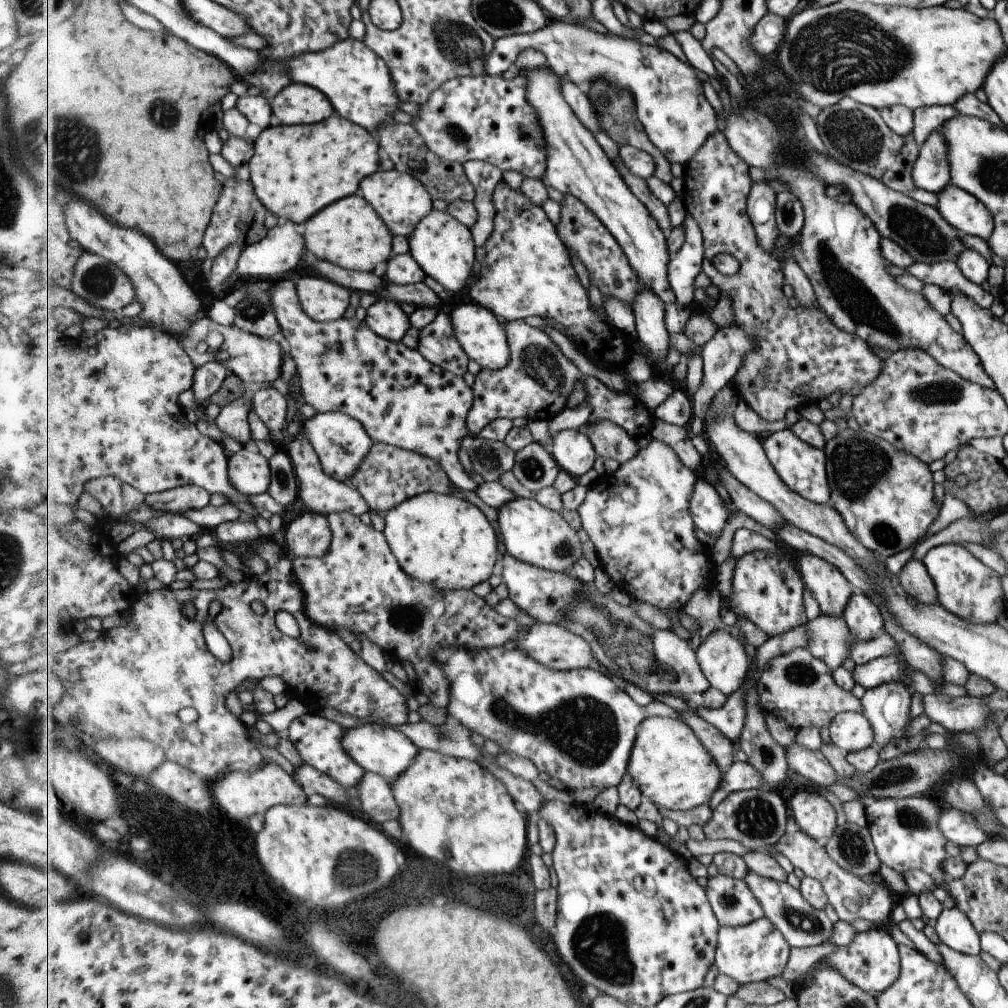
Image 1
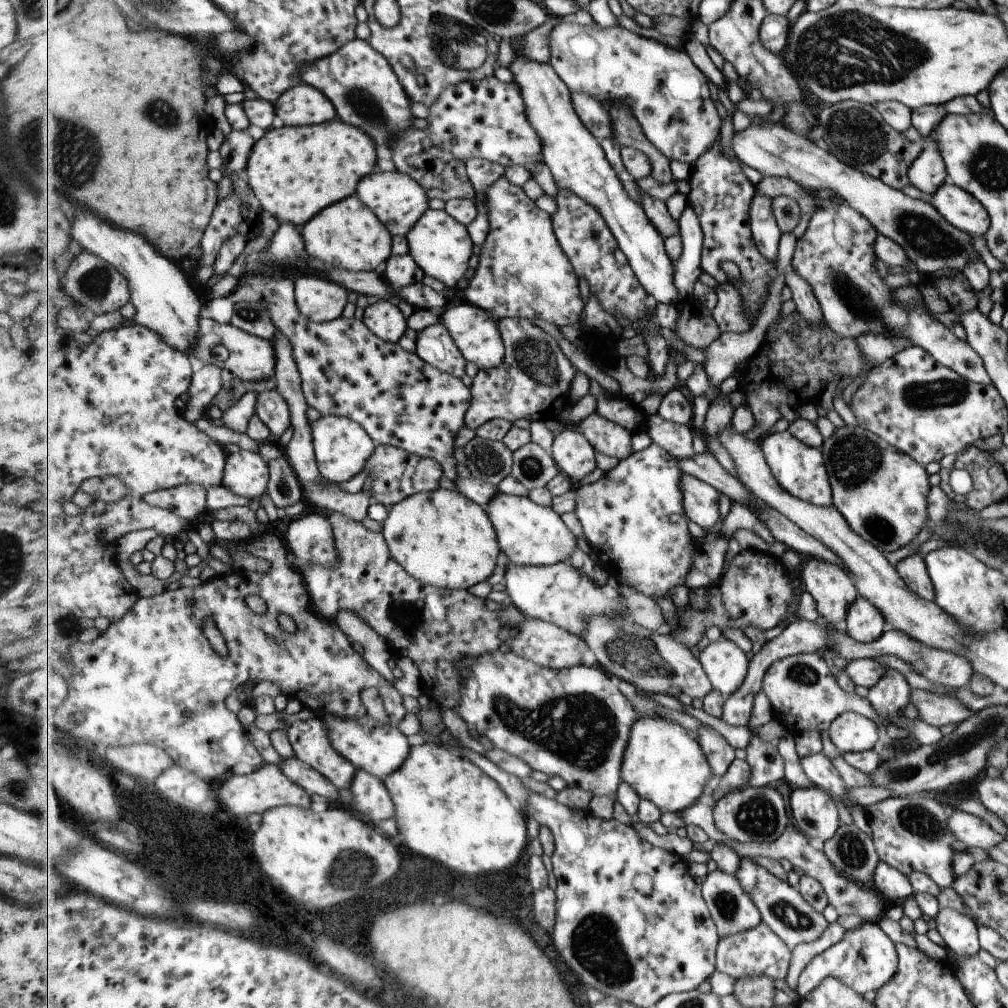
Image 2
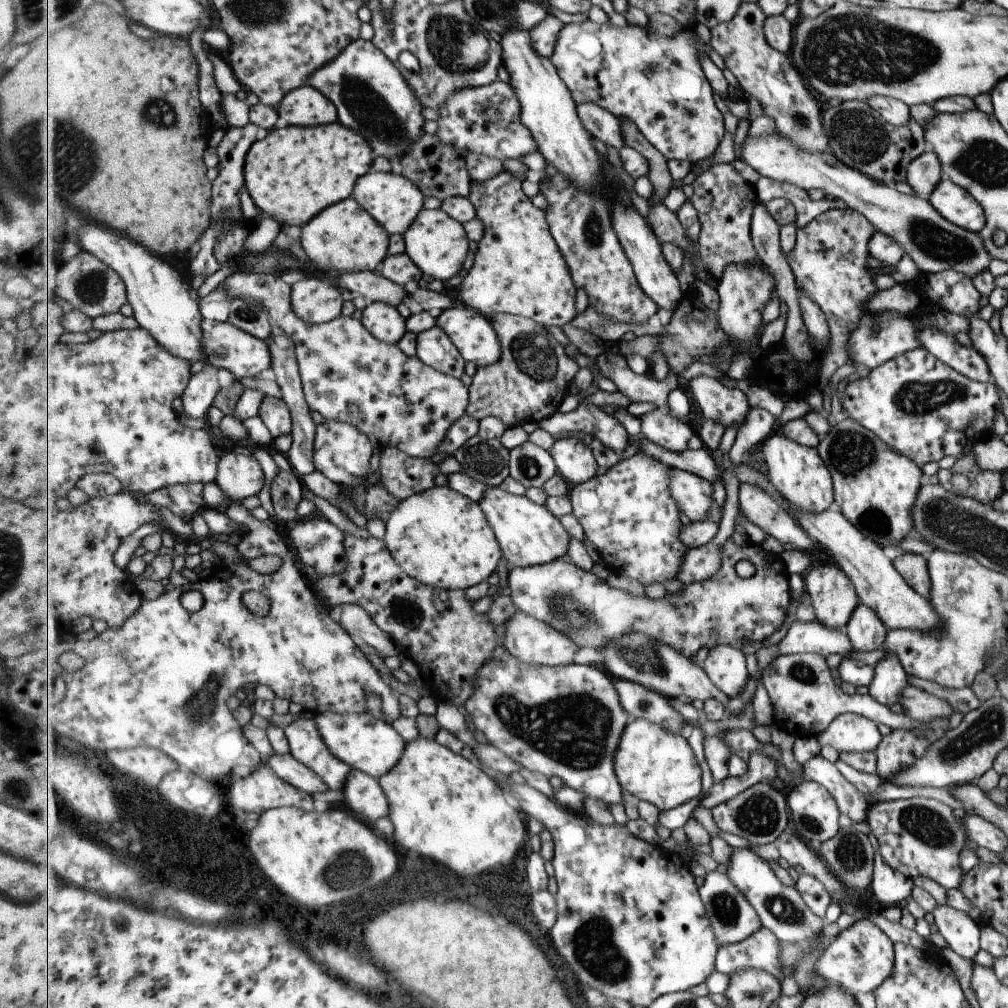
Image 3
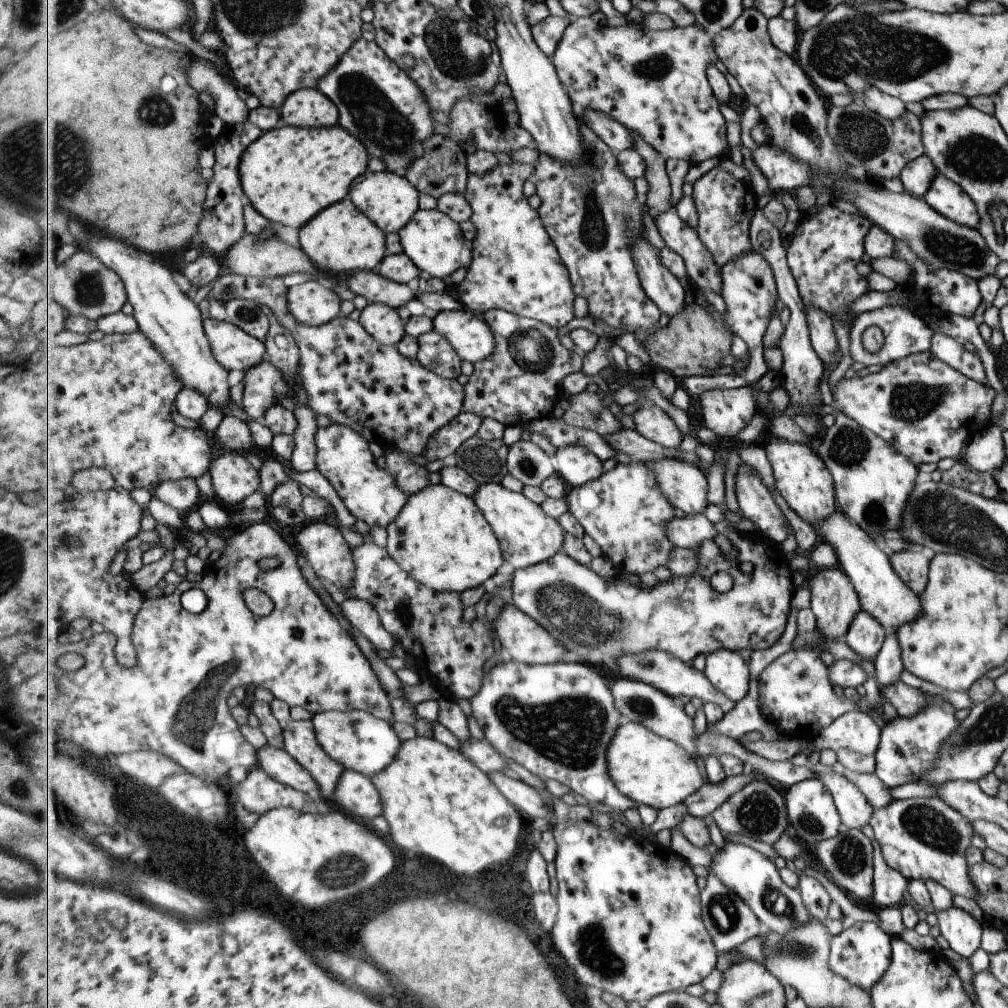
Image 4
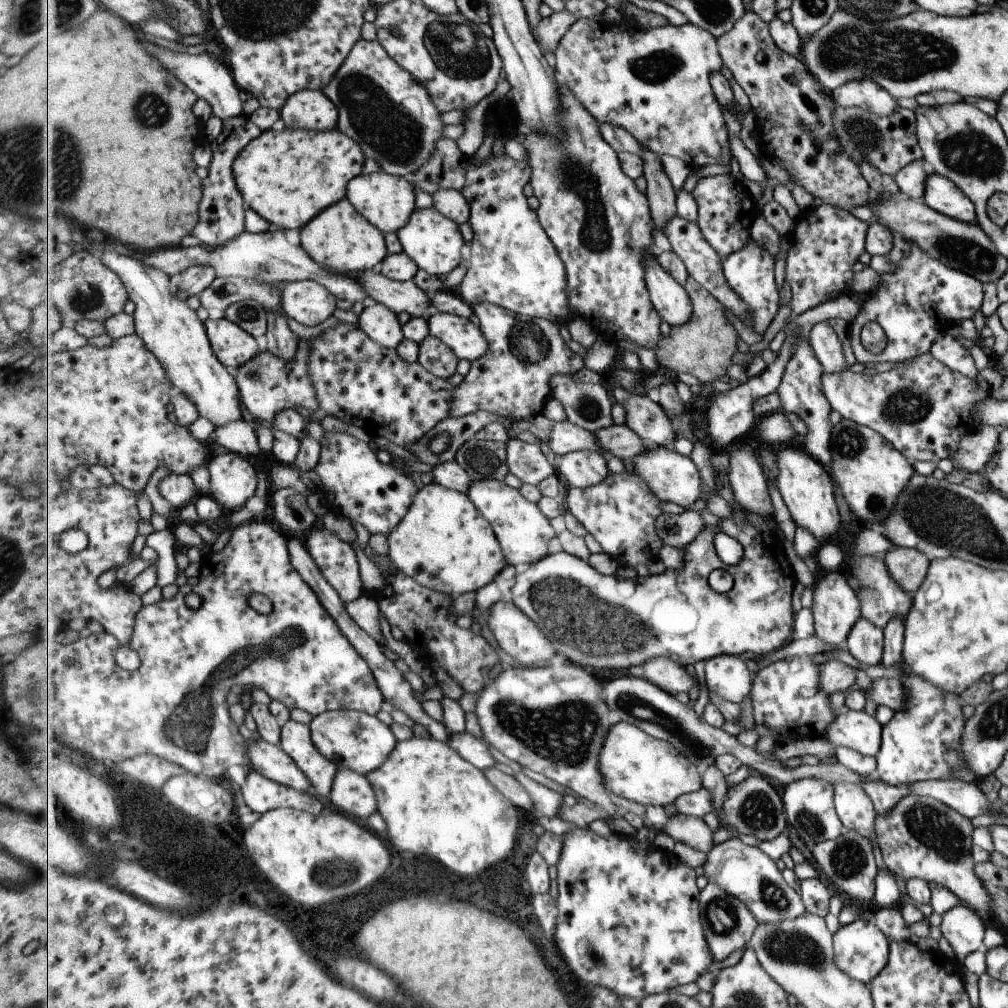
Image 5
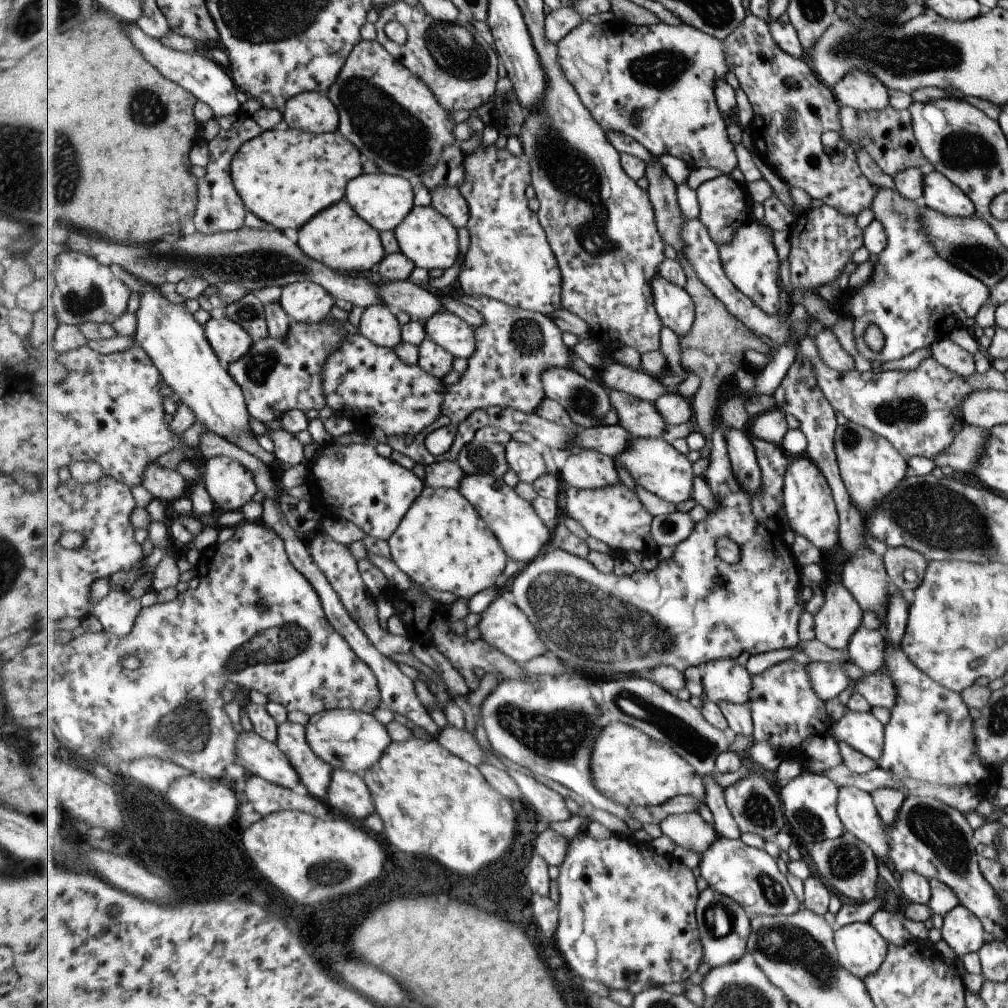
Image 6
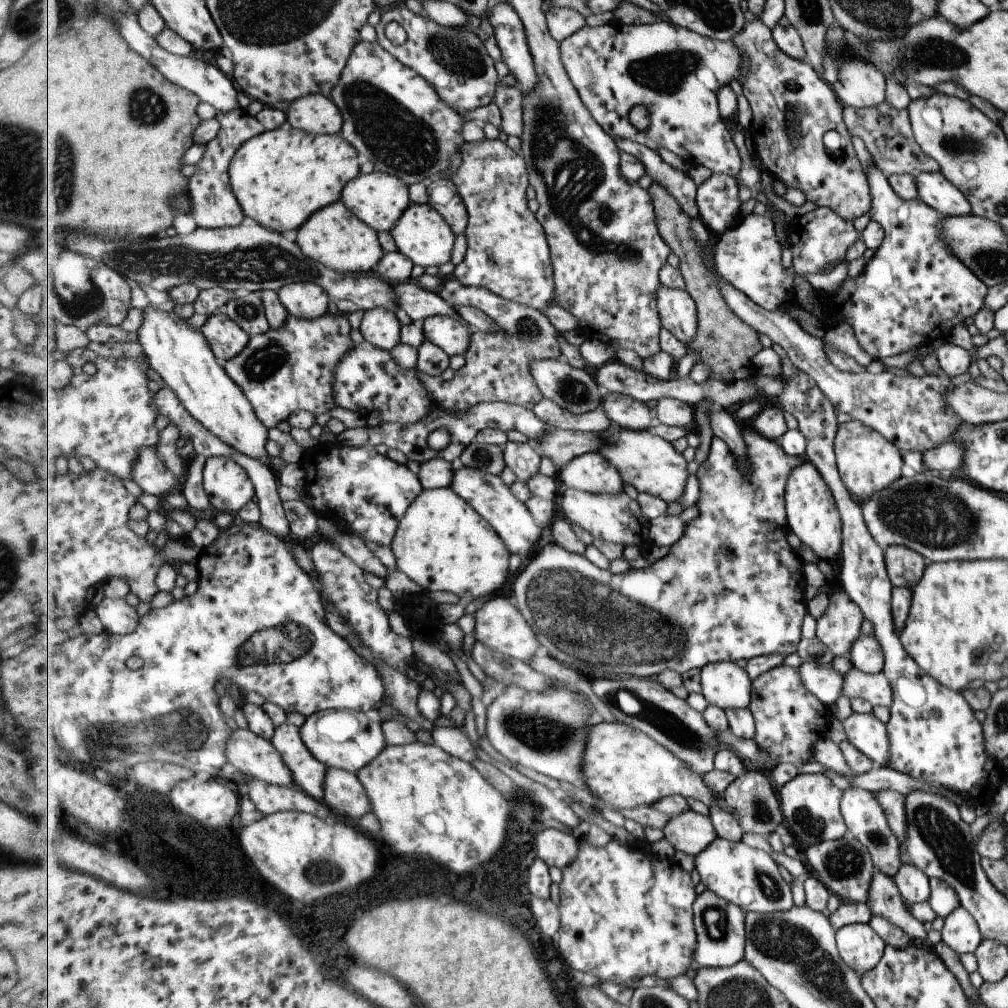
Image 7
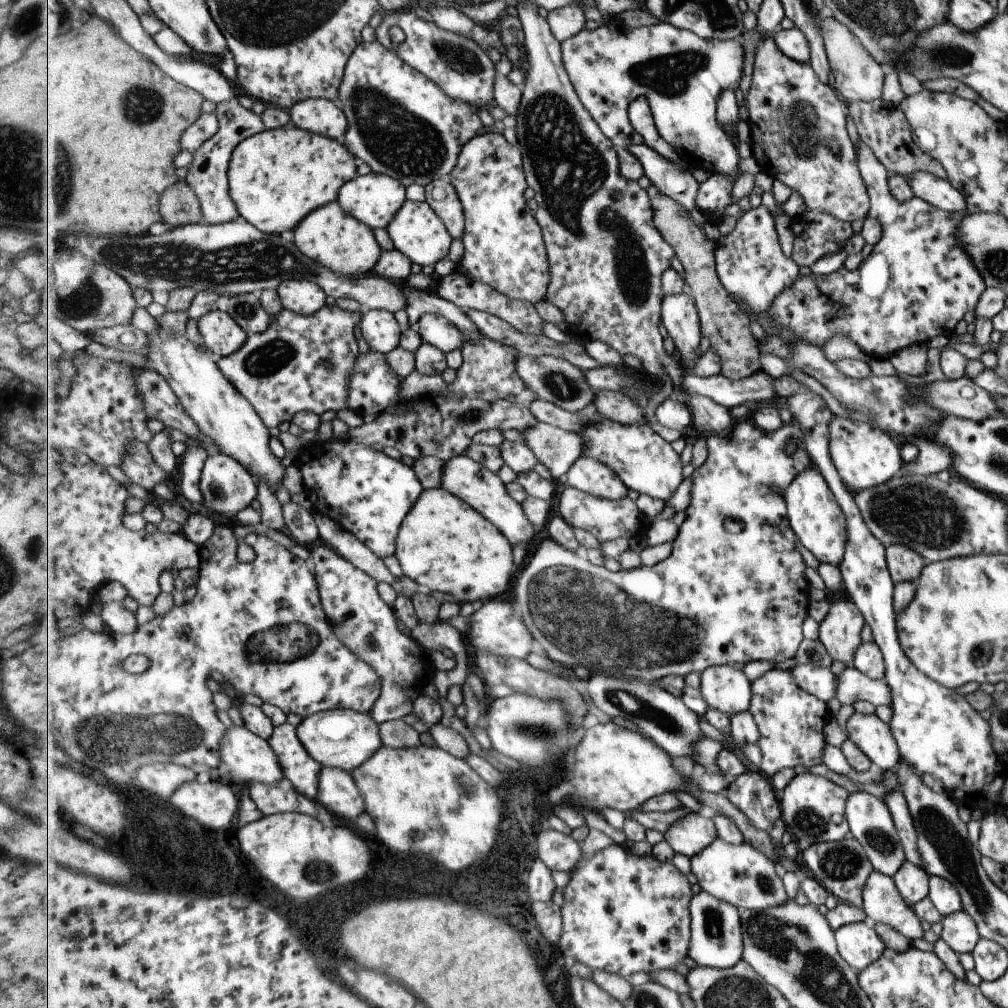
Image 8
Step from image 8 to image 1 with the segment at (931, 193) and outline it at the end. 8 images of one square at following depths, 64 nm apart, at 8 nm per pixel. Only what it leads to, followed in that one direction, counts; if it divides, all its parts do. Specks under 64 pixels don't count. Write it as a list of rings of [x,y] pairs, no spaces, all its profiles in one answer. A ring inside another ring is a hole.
[[[950,182],[936,196],[935,208],[949,226],[986,242],[993,228],[993,219],[983,204]]]

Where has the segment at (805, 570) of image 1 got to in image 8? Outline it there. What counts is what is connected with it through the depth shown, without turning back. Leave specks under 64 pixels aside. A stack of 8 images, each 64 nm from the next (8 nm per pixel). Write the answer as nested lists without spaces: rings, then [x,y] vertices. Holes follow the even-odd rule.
[[[842,597],[829,605],[827,615],[818,623],[818,639],[825,647],[831,661],[837,660],[849,666],[852,656],[859,647],[859,630],[864,628],[864,617],[849,598]]]

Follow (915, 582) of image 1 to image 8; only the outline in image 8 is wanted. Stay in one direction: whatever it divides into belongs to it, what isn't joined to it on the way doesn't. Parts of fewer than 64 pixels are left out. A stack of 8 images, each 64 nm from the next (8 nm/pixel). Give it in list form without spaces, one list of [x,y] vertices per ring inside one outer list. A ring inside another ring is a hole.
[[[901,544],[884,547],[884,557],[893,584],[903,581],[915,582],[920,570],[925,566],[919,554]]]

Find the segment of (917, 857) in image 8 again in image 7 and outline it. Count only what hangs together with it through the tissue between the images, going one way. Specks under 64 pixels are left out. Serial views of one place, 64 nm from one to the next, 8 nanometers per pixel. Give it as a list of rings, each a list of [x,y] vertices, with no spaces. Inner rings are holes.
[[[880,790],[874,794],[884,812],[890,831],[903,845],[906,842],[907,821],[905,820],[904,796],[897,791]]]

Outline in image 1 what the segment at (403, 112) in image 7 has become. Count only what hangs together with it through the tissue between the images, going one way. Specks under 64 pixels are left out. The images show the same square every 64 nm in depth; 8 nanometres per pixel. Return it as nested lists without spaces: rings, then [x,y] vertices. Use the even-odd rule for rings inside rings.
[[[349,38],[326,51],[307,53],[285,60],[283,66],[295,83],[305,83],[321,89],[342,117],[364,126],[371,134],[382,125],[395,122],[391,114],[399,110],[402,100],[396,89],[388,64],[364,40]]]

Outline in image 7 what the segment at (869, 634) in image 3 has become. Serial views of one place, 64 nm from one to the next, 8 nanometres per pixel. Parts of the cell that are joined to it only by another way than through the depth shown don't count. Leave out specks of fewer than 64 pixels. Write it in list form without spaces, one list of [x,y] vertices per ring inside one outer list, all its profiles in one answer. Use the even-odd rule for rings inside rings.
[[[872,634],[860,636],[860,639],[852,644],[848,658],[853,667],[865,674],[875,676],[882,672],[881,647]]]

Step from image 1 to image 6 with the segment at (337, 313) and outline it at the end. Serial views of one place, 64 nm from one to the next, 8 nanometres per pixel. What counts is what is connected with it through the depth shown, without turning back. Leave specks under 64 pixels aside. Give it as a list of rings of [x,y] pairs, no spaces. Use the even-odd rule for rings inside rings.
[[[297,281],[281,288],[279,298],[285,312],[299,323],[315,324],[329,319],[335,298],[320,284]]]

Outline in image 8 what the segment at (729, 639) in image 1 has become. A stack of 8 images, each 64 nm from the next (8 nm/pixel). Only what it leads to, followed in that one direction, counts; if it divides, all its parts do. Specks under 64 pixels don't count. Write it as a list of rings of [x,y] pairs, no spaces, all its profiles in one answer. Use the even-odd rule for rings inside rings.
[[[715,665],[702,672],[700,690],[708,708],[733,717],[750,710],[752,681],[742,666]]]

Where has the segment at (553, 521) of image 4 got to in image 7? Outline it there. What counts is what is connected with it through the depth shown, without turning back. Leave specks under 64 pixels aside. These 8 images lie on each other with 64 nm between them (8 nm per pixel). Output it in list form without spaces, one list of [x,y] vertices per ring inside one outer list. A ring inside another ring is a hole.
[[[457,463],[449,487],[468,501],[473,508],[476,508],[477,512],[480,512],[481,516],[493,525],[493,528],[496,528],[512,553],[518,554],[521,559],[529,556],[529,552],[541,538],[543,526],[537,522],[527,504],[517,498],[512,488],[505,484],[501,475],[494,475],[474,466]]]

